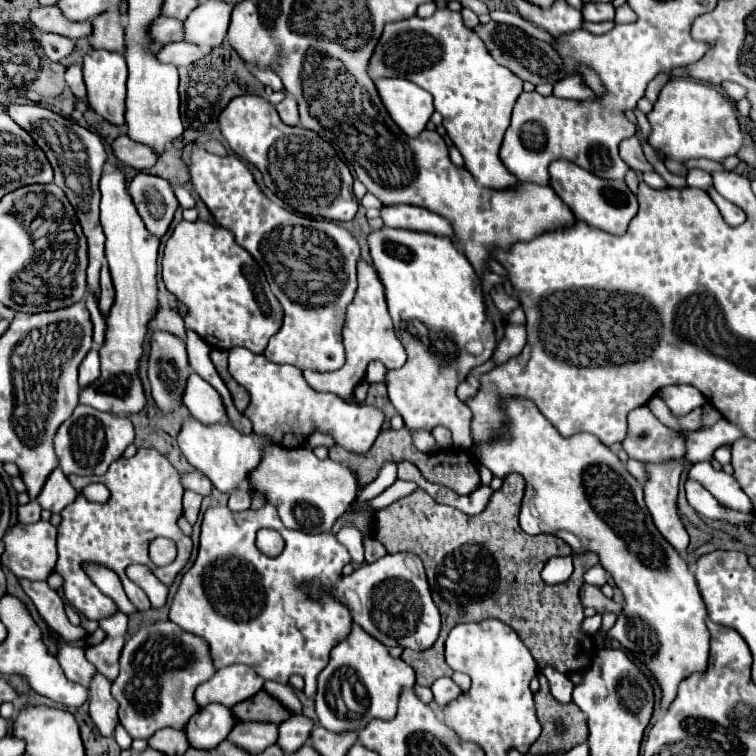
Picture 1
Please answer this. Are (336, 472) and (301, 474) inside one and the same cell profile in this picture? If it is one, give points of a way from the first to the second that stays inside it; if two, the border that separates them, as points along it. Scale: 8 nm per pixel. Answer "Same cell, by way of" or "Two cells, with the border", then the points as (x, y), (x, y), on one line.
Same cell, by way of (319, 473)

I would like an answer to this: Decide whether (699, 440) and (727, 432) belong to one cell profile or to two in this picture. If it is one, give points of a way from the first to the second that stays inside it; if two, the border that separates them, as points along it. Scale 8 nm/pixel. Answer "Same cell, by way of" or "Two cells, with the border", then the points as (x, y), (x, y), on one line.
Same cell, by way of (726, 439)

